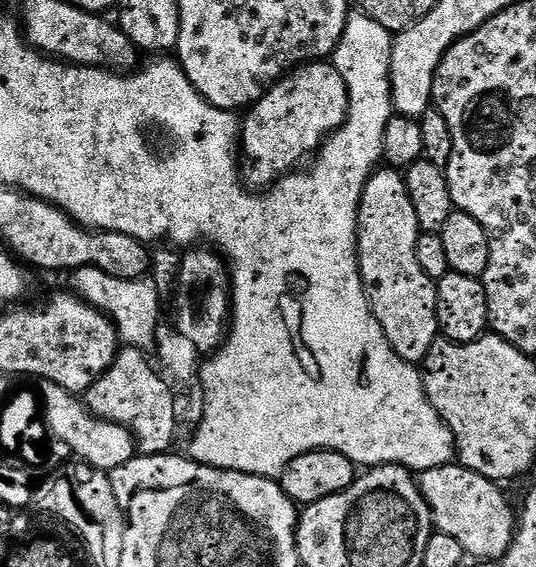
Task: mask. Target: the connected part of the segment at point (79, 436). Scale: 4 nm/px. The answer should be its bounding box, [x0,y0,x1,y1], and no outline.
[41,382,138,473]

